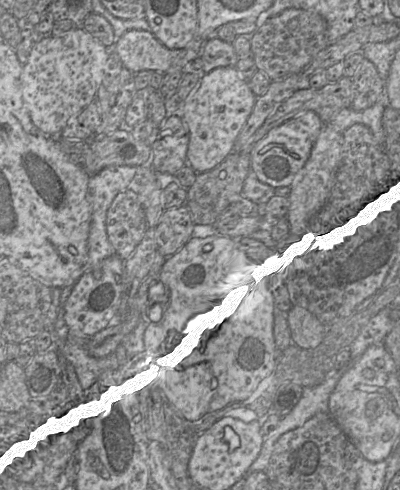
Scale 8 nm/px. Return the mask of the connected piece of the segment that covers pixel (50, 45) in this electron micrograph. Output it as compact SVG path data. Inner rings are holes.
M82 26L61 35L42 36L22 66L21 94L29 117L38 131L49 137L59 137L69 120L96 100L109 49Z

